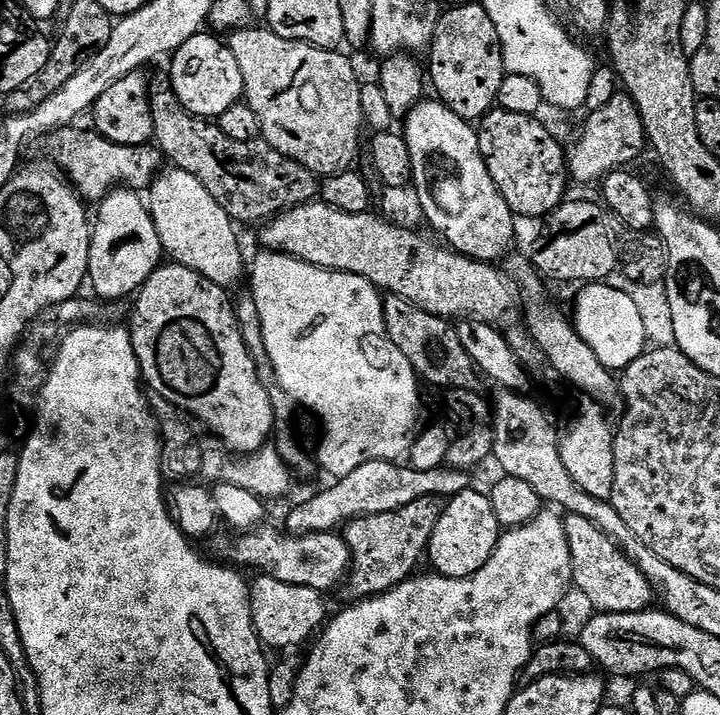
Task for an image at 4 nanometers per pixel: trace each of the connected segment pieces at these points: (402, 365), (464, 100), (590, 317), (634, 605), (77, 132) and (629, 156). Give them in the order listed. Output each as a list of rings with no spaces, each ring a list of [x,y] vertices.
[[[260,250],[256,261],[253,264],[251,261],[250,280],[251,276],[250,291],[254,302],[258,302],[258,318],[262,318],[262,334],[266,338],[266,354],[270,354],[270,362],[276,371],[275,381],[289,392],[293,401],[300,403],[301,400],[320,419],[320,424],[324,427],[324,433],[320,436],[320,449],[314,452],[315,459],[319,463],[321,460],[322,463],[328,464],[328,472],[332,478],[339,478],[346,474],[354,474],[354,470],[358,470],[358,466],[362,466],[366,462],[374,462],[375,460],[396,462],[407,457],[414,433],[417,431],[416,419],[420,416],[421,381],[417,377],[414,366],[406,358],[406,354],[402,354],[402,350],[398,350],[398,346],[394,346],[394,342],[390,338],[388,320],[384,317],[384,296],[380,289],[358,274],[331,272],[328,268],[319,268],[310,262],[302,262],[298,258],[287,256],[285,252],[269,252],[267,250]]]
[[[479,2],[460,4],[443,13],[436,27],[430,49],[432,57],[426,60],[426,68],[430,73],[430,84],[436,87],[435,95],[458,118],[469,122],[479,122],[497,107],[498,90],[502,90],[505,78],[504,55],[498,38],[498,30],[494,30],[494,22],[490,22],[490,14]]]
[[[589,282],[579,289],[574,323],[576,332],[584,339],[586,346],[590,346],[594,354],[598,354],[598,362],[602,362],[602,366],[623,370],[644,355],[649,341],[631,291],[623,292],[622,289],[611,288],[610,285],[608,282]]]
[[[565,515],[564,529],[566,542],[570,542],[575,591],[580,591],[596,612],[646,612],[653,607],[654,589],[646,574],[594,522]]]
[[[80,126],[59,128],[47,137],[46,143],[48,152],[52,155],[51,163],[63,173],[85,202],[104,200],[115,188],[151,189],[158,173],[166,164],[164,153],[151,143],[122,146],[110,142],[95,130],[83,132]]]
[[[621,90],[602,110],[588,112],[588,121],[580,132],[580,137],[567,149],[568,174],[580,184],[603,181],[604,177],[617,170],[627,169],[649,147],[648,135],[644,129],[644,119],[627,92]]]

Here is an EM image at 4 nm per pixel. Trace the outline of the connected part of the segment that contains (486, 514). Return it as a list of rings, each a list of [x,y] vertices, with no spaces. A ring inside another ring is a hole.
[[[465,490],[451,497],[445,503],[442,518],[438,518],[438,526],[434,526],[434,534],[428,543],[427,559],[441,576],[467,580],[494,554],[496,544],[500,541],[502,529],[498,518],[494,518],[494,506],[483,491]]]

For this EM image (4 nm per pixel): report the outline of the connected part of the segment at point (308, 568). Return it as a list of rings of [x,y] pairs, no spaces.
[[[270,524],[261,525],[250,533],[239,535],[234,548],[223,548],[223,540],[216,536],[211,539],[212,546],[208,552],[223,563],[232,563],[245,569],[254,568],[254,571],[263,572],[287,585],[310,586],[321,594],[328,593],[336,586],[338,588],[347,579],[352,555],[343,535],[336,532],[311,532],[293,536],[281,532]]]

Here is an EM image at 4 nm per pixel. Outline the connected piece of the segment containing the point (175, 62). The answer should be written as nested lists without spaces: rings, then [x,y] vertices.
[[[199,32],[190,42],[182,46],[170,57],[172,73],[170,79],[178,102],[190,110],[190,114],[205,118],[219,118],[230,106],[241,103],[244,95],[242,70],[238,70],[238,58],[228,49],[227,43],[219,35]]]

